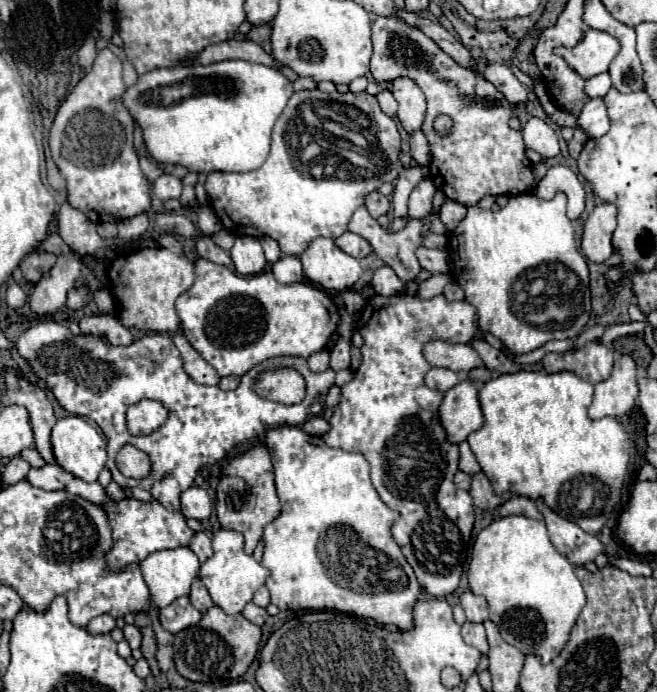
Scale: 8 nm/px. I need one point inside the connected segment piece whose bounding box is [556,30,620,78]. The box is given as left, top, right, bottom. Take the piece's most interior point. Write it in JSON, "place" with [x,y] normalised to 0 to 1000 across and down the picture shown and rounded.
{"place":[903,79]}

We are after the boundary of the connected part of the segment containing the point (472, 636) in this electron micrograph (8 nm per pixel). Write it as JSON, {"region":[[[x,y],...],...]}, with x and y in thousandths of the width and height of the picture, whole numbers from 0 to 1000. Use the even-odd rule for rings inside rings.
{"region":[[[706,899],[703,902],[703,922],[709,931],[728,936],[734,945],[743,942],[743,925],[740,925],[740,910],[737,902],[725,902],[725,899]]]}

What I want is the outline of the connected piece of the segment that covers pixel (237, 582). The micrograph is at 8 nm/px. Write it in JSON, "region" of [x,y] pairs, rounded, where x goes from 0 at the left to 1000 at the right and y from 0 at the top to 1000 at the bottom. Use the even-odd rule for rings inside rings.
{"region":[[[344,763],[326,766],[323,792],[326,801],[304,818],[304,835],[317,850],[320,864],[326,867],[329,876],[335,876],[344,887],[365,887],[371,876],[384,867],[387,855],[396,847],[402,847],[411,827],[371,798],[371,775],[359,766],[344,766]]]}

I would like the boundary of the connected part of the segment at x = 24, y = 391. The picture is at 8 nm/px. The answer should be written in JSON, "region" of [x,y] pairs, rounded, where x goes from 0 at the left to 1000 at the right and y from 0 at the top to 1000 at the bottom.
{"region":[[[6,535],[6,549],[12,564],[3,569],[3,587],[12,584],[30,584],[40,587],[46,595],[46,610],[52,618],[55,633],[55,650],[70,662],[70,668],[82,668],[79,647],[76,647],[76,621],[85,610],[85,601],[79,595],[79,578],[67,561],[58,561],[55,555],[43,552],[30,538]]]}

